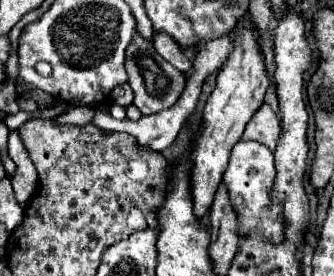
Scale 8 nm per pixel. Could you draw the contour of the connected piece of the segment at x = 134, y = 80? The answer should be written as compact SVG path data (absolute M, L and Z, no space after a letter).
M139 31L133 33L133 39L127 47L127 59L125 59L125 69L129 75L129 85L135 93L135 101L133 105L143 113L143 115L151 115L151 113L159 113L163 109L169 109L171 105L175 105L175 101L179 99L179 95L183 93L185 87L185 75L175 69L173 65L169 65L169 61L165 61L153 47L153 43L149 39L145 39Z

